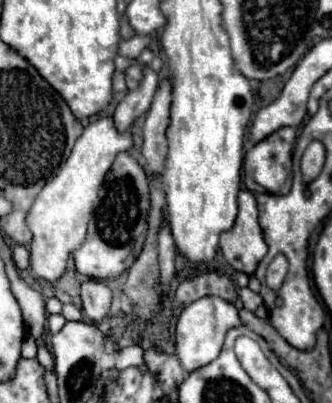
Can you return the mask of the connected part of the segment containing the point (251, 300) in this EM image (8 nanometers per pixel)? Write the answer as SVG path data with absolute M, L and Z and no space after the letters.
M243 287L239 291L239 297L243 301L243 305L249 309L249 311L255 311L259 305L263 305L263 297L259 293L253 293L249 287Z

